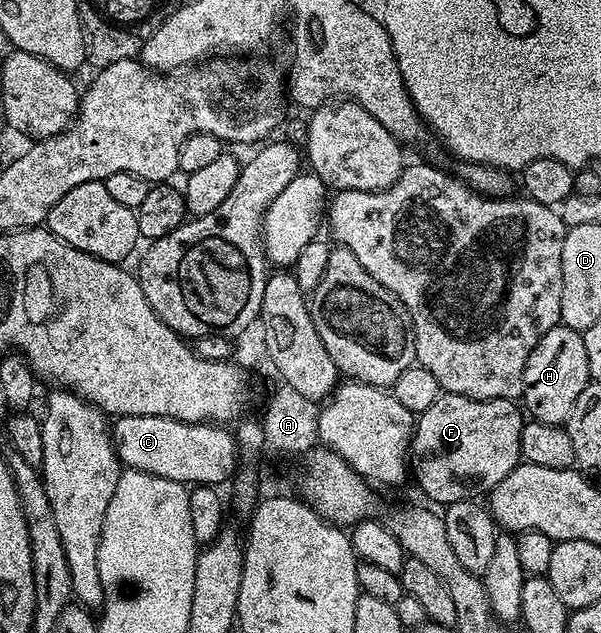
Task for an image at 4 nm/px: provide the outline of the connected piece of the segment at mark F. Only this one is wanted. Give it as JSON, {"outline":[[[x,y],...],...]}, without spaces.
{"outline":[[[440,392],[437,403],[429,411],[418,414],[415,433],[411,437],[409,465],[413,470],[413,481],[431,502],[446,507],[458,501],[478,498],[478,493],[490,494],[491,490],[513,471],[521,461],[521,431],[525,424],[525,413],[515,401],[489,399],[478,401],[465,395]]]}

